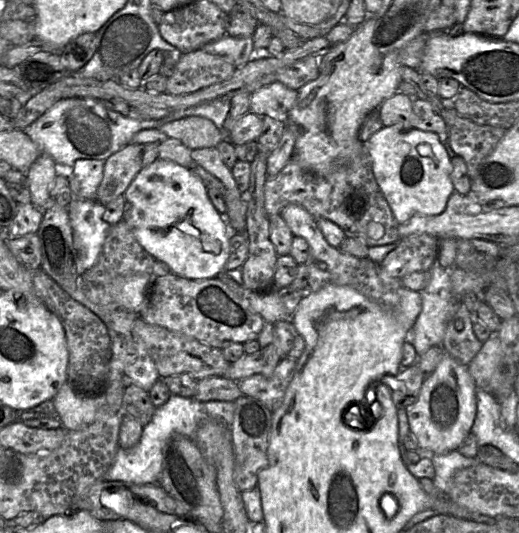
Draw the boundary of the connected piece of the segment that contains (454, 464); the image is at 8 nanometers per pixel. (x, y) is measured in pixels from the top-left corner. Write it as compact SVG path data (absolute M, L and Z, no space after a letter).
M455 450L444 454L435 454L432 463L435 468L433 484L437 492L445 493L449 481L458 470L475 466L480 461L477 457L466 457Z

